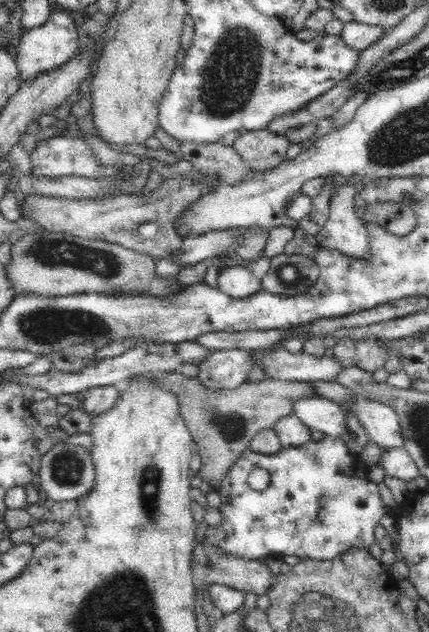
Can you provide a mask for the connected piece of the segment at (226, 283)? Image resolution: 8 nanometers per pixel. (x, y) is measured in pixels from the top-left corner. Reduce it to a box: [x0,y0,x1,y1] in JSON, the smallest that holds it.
[217,266,262,298]

